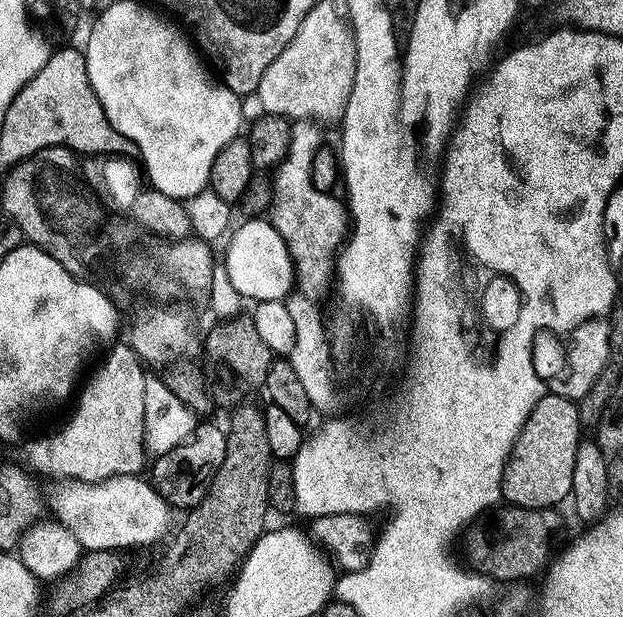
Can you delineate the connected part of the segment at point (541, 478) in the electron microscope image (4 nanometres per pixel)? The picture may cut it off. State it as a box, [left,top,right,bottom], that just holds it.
[501,391,583,508]

